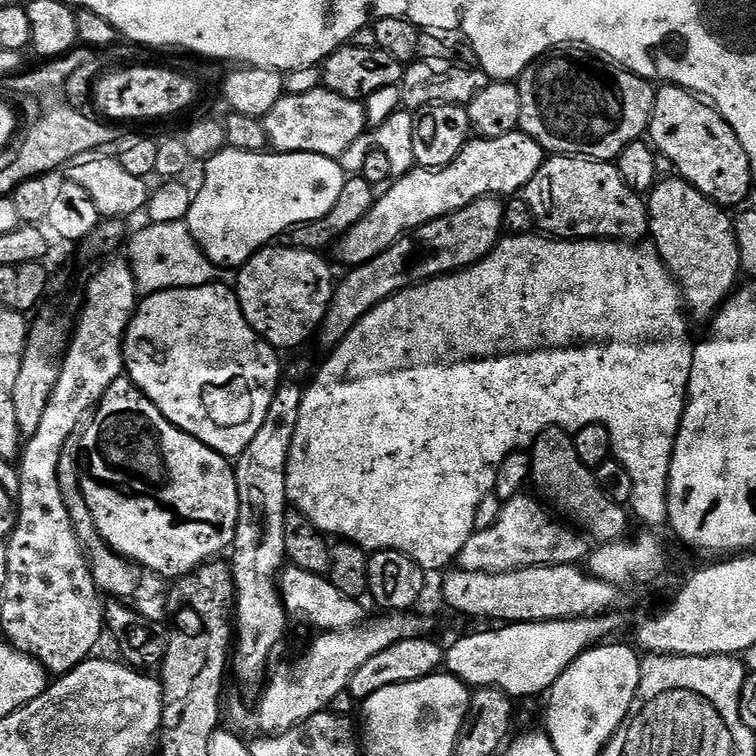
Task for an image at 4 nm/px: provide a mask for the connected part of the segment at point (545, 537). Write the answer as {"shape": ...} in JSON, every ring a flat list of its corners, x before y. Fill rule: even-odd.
{"shape":[[521,494,507,501,498,514,498,522,494,522,490,530,473,532,466,546,462,546,459,567,465,572,513,572,519,568,537,568,539,564,579,565,590,551,589,537,561,522,539,499,536,500]]}

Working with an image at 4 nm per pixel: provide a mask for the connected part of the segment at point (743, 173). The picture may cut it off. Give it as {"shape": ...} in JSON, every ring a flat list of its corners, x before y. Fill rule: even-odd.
{"shape":[[676,84,656,88,654,110,647,135,657,153,670,158,675,175,692,184,706,198,721,206,740,204,752,188,754,170,734,130,707,100]]}

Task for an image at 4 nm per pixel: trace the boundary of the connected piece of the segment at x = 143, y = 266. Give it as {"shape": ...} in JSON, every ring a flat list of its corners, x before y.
{"shape":[[162,222,161,224,145,223,127,241,126,259,136,279,136,290,141,297,153,296,156,292,178,290,179,288,197,288,217,282,229,286,236,283,236,272,230,268,222,268,210,262,206,254,198,246,194,234,190,234,187,223]]}

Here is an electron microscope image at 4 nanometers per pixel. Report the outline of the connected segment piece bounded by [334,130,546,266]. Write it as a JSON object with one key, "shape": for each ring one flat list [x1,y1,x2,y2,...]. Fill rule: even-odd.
{"shape":[[519,130,502,134,502,138,472,138,458,158,445,168,412,167,397,175,379,193,372,209,356,226,350,226,345,236,334,245,334,253,344,266,370,262,382,250,389,248,398,237,405,236,418,226,442,218,451,212,470,206,484,196,512,198,523,193,525,186,538,174,546,159,544,147]]}

